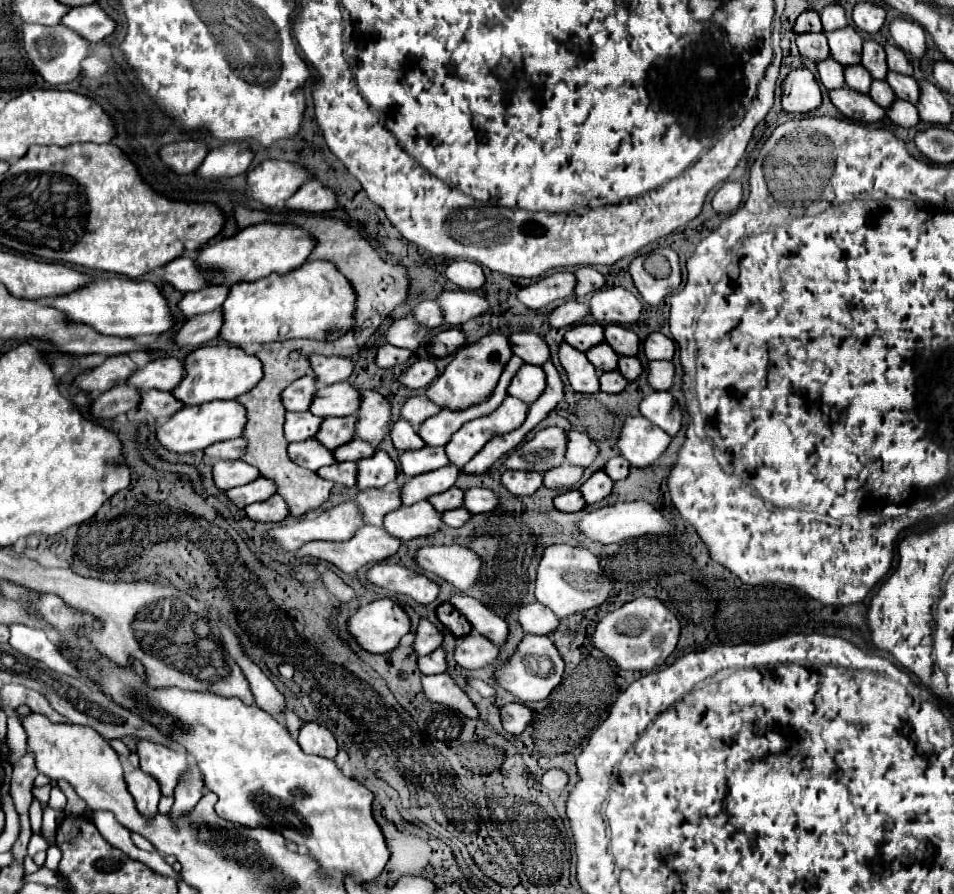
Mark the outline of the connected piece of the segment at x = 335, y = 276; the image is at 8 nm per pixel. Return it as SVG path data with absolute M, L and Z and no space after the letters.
M307 261L287 275L269 275L229 287L221 337L233 345L287 339L335 341L355 327L355 287L331 261Z

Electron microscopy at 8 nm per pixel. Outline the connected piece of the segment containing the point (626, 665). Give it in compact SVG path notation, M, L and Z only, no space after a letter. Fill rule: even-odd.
M637 597L625 603L621 609L607 613L591 635L593 645L621 669L649 671L661 667L665 659L675 651L681 635L681 623L675 613L657 597Z

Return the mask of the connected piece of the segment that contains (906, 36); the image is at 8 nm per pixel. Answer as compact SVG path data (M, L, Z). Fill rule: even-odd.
M895 19L889 25L891 37L895 43L913 59L921 59L925 55L925 31L919 23L907 19Z

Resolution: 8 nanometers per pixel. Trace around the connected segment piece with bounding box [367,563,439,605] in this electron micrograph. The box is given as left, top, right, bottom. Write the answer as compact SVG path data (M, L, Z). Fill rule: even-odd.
M377 563L367 571L367 579L387 591L413 597L417 603L431 603L439 595L439 585L425 575L419 575L403 565Z

